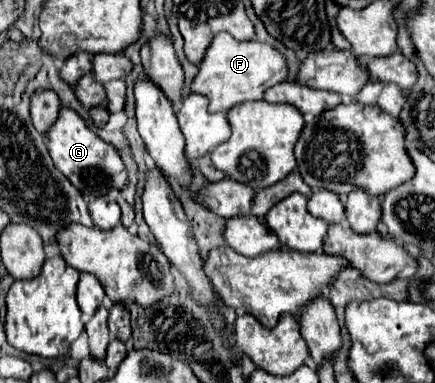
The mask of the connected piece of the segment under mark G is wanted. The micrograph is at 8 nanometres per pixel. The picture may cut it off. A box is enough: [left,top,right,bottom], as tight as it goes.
[48,108,128,196]

